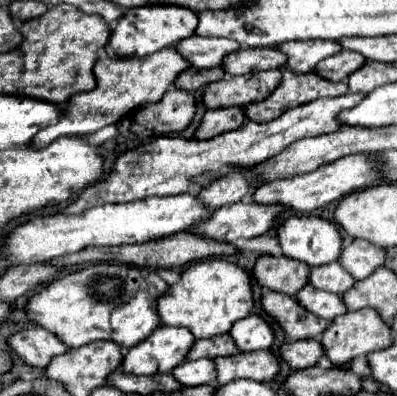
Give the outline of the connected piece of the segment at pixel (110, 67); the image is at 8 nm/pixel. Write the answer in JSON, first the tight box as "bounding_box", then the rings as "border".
{"bounding_box":[31,48,189,148],"border":[[[163,48],[163,52],[155,52],[155,56],[147,56],[143,60],[135,60],[135,58],[111,60],[107,56],[99,58],[93,66],[97,88],[91,92],[81,92],[71,96],[71,100],[67,100],[67,104],[61,106],[59,120],[53,126],[39,130],[33,136],[31,146],[43,148],[61,136],[89,136],[107,124],[117,124],[123,116],[131,114],[133,110],[139,110],[145,104],[159,102],[165,90],[177,78],[177,74],[185,68],[189,66],[179,56],[179,52],[175,52],[175,48]]]}

